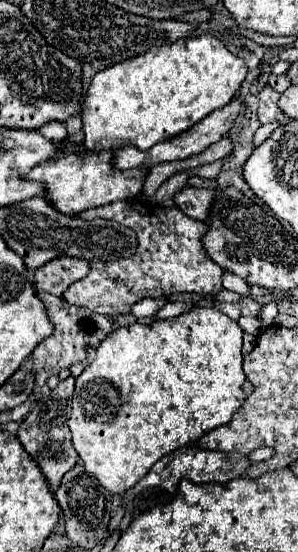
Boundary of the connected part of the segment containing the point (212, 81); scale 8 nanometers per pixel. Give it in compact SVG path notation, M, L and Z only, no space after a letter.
M208 34L194 36L188 40L178 40L174 44L160 46L154 52L140 54L116 66L104 68L96 72L86 92L84 110L82 110L82 124L84 124L82 130L86 134L84 144L92 152L100 152L124 144L134 144L140 150L148 150L162 140L186 132L188 128L198 124L206 114L226 106L236 96L246 74L248 74L246 62L236 54L232 54L218 38Z

